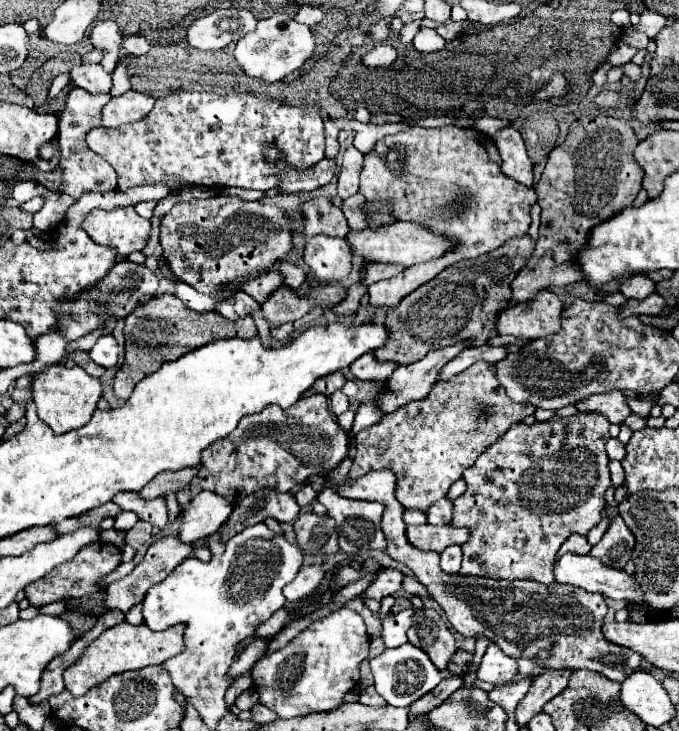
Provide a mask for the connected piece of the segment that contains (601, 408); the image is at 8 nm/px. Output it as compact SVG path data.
M610 391L602 395L590 395L578 403L574 403L578 411L598 411L608 417L610 423L624 423L624 419L632 413L626 405L626 395L622 391Z

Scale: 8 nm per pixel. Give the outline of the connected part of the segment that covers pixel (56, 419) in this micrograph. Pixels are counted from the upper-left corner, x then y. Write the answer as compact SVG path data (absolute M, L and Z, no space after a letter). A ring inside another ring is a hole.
M52 365L48 371L34 377L32 395L34 395L34 403L38 407L38 417L56 435L62 435L66 431L86 425L90 421L90 417L96 411L96 405L102 397L102 385L100 385L100 379L90 377L82 367L66 369L60 365Z

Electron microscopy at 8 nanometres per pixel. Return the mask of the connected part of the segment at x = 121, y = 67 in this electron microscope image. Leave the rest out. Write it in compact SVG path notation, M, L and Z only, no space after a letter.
M126 57L120 59L118 67L114 69L112 73L112 79L114 79L114 85L110 89L110 95L122 95L126 91L130 91L130 79L126 75L126 69L128 69L128 63L126 63Z

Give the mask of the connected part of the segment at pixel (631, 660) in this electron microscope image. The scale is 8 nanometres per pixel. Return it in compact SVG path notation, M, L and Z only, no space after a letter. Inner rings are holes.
M388 469L382 471L370 471L364 477L358 479L346 479L346 483L342 483L336 491L340 497L348 497L348 499L362 499L362 501L378 501L386 507L384 515L382 515L382 531L386 535L388 547L386 553L404 563L408 569L412 569L412 573L416 575L416 579L432 593L434 601L444 609L448 621L452 623L452 627L464 635L464 637L478 637L484 635L488 637L492 643L496 643L508 657L526 657L526 659L534 659L538 657L540 651L548 651L550 657L544 663L546 669L590 669L596 671L612 681L622 683L624 677L628 677L630 673L640 669L642 663L642 655L614 645L610 641L604 639L602 635L602 621L604 615L608 611L606 607L606 599L598 593L586 593L584 589L578 589L574 585L562 585L562 583L554 583L548 585L548 591L514 591L514 593L504 593L504 595L490 595L490 585L488 591L482 591L482 585L478 585L478 577L462 577L462 575L446 575L440 569L440 555L438 553L422 553L420 549L414 549L412 545L408 545L406 541L406 523L402 521L402 513L404 507L402 503L396 499L396 477L394 473L390 473Z

